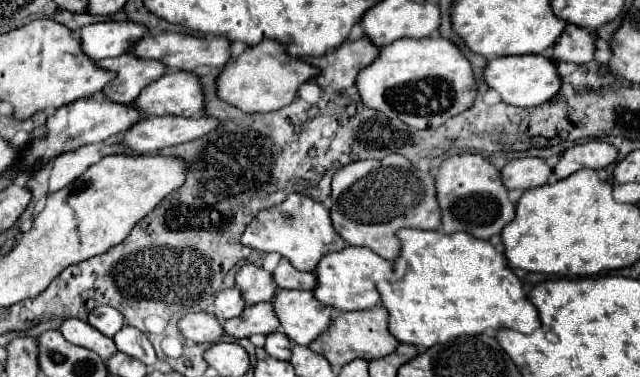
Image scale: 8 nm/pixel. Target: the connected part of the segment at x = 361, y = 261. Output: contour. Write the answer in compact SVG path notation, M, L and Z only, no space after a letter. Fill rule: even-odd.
M347 246L341 252L331 252L321 258L317 266L317 288L313 290L313 294L315 298L319 298L319 302L343 312L367 310L381 304L377 280L389 278L393 274L391 270L393 262L379 258L379 254L375 254L373 250L367 250L363 246Z

